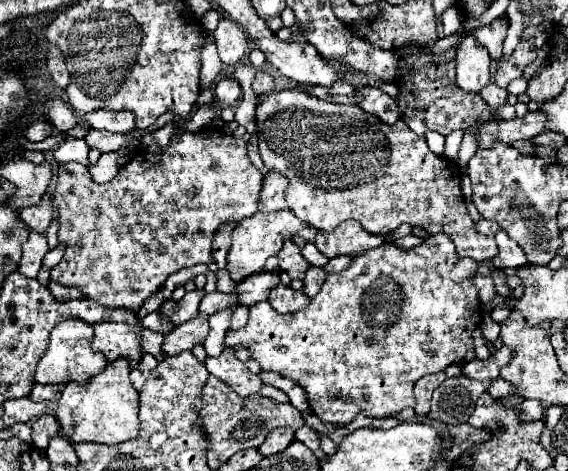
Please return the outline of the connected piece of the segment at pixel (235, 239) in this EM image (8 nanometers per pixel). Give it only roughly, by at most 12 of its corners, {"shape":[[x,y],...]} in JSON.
{"shape":[[268,171],[260,207],[232,233],[234,283],[260,273],[292,237],[312,241],[316,227],[286,207],[288,179]]}

